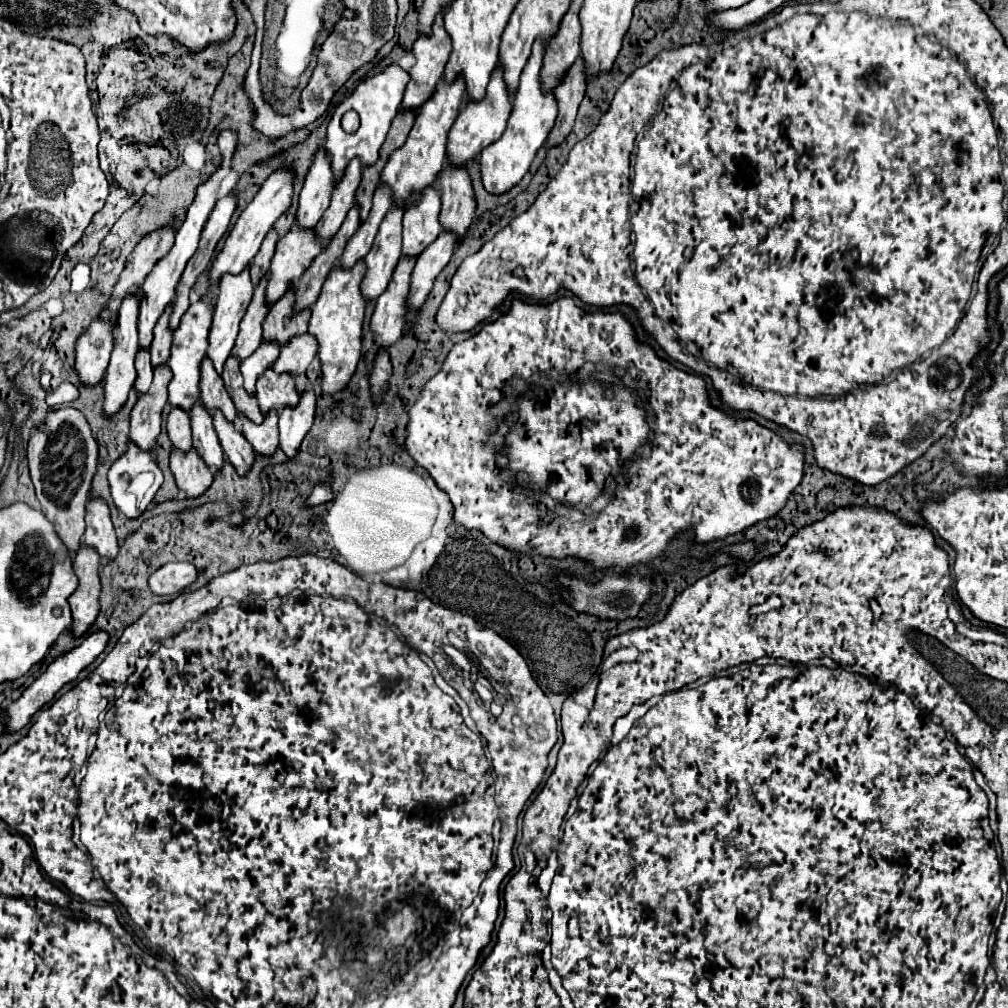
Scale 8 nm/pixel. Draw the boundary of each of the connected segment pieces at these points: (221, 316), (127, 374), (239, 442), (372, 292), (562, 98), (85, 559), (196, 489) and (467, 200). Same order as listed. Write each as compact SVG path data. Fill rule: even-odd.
M249 270L227 276L219 284L219 296L213 310L213 324L209 330L209 346L205 356L213 362L221 374L225 360L231 354L235 338L239 334L239 322L253 298L253 284L249 282Z
M137 296L125 298L125 302L121 302L121 310L119 310L119 316L117 316L117 322L113 328L113 352L111 352L107 372L105 372L105 386L103 386L103 396L105 396L103 416L105 418L113 418L121 410L121 406L127 402L129 390L133 386L133 378L135 378L133 362L135 362L135 354L139 352L139 346L137 346L137 306L139 306Z
M213 414L213 426L229 464L239 476L245 476L255 464L253 448L249 446L249 442L245 442L245 436L233 428L231 422L225 422L225 418L221 418L221 414Z
M391 208L387 212L375 236L373 248L363 258L367 270L361 282L361 296L367 304L387 290L393 270L401 258L401 218L403 210Z
M577 58L579 62L575 66L571 66L569 74L565 74L565 78L561 80L561 86L557 86L557 90L553 90L553 96L557 100L557 106L559 106L559 116L557 116L557 122L545 142L547 148L553 148L553 146L559 146L567 136L569 132L573 130L573 122L575 122L575 116L577 116L577 108L583 100L583 94L585 94L585 74L581 70L581 58Z
M85 546L75 554L73 570L79 578L77 590L69 596L71 604L71 634L75 638L83 636L91 624L95 622L99 614L99 558L93 554L93 550L85 550Z
M173 450L171 472L175 476L177 488L185 494L185 498L199 498L213 482L213 474L205 470L205 462L197 458L195 450L189 454L177 454L177 450Z
M445 168L437 182L441 186L441 214L439 222L443 232L449 232L461 242L475 216L475 196L467 170Z

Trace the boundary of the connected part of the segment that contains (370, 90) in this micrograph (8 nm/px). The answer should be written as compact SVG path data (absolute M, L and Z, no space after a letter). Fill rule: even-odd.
M391 64L389 68L385 68L385 72L381 72L381 74L373 76L373 78L367 78L365 82L361 82L357 86L357 90L351 96L347 96L335 108L333 118L331 118L331 122L327 126L327 140L325 140L325 152L329 156L329 164L331 164L331 172L335 176L335 182L339 182L343 178L343 172L345 172L347 164L353 158L359 158L363 168L377 162L379 148L385 142L385 136L387 136L389 126L391 126L391 120L399 112L399 106L401 106L401 100L403 100L403 92L405 92L407 82L409 82L409 74L403 72L397 64ZM349 110L355 110L359 114L359 120L361 120L359 128L353 134L347 134L341 128L341 118Z

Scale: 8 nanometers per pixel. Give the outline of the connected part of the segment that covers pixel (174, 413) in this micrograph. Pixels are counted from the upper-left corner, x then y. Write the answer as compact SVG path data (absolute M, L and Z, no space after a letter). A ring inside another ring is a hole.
M171 410L167 416L167 432L171 444L181 450L189 452L191 448L191 424L189 424L189 414L185 410Z

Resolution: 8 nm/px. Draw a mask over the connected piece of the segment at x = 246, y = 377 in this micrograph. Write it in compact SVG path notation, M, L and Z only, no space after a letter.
M263 342L245 362L241 362L243 388L247 390L249 396L255 396L255 382L277 360L277 356L279 356L279 344L277 342Z

